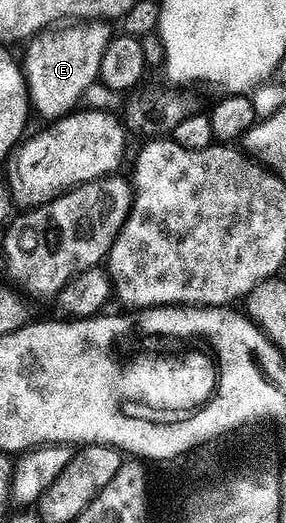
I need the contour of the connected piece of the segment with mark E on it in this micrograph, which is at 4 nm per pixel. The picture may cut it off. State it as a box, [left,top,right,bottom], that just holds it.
[23,19,113,119]

